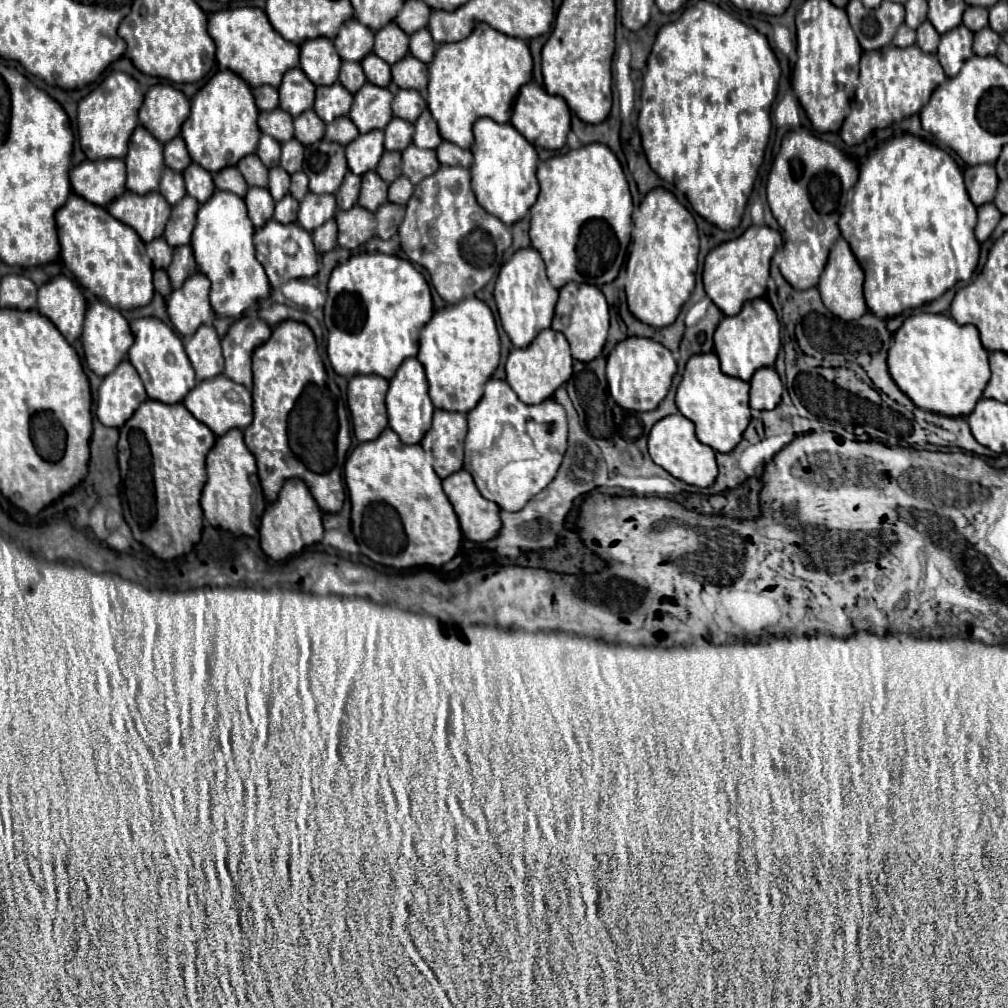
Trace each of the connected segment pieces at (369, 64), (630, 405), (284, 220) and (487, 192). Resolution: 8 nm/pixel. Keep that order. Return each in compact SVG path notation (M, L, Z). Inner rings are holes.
M373 52L367 54L361 60L361 66L365 70L367 82L375 84L375 86L389 86L391 84L391 72L389 72L389 64L381 58L377 58Z
M625 338L611 350L606 364L606 379L613 400L629 412L645 412L659 406L667 396L671 378L677 370L673 354L651 338Z
M285 194L285 198L281 198L281 202L277 202L273 218L281 224L291 224L297 220L297 210L299 210L299 202L291 194Z
M479 118L473 124L473 134L475 134L475 144L471 146L473 166L470 167L470 175L475 198L487 214L497 216L503 224L515 224L517 220L527 216L529 208L535 204L537 194L539 194L539 182L535 178L537 150L531 142L527 142L523 134L517 134L517 130L513 130L513 124L499 124L491 118Z

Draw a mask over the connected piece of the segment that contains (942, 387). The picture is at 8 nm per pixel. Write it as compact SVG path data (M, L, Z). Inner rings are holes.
M913 314L909 316L901 328L893 334L893 344L887 354L887 366L889 374L899 386L901 392L905 392L915 406L925 408L929 412L945 414L945 416L967 416L973 412L977 400L983 394L985 384L989 382L989 352L981 346L979 334L975 326L961 326L953 322L951 316L945 314Z

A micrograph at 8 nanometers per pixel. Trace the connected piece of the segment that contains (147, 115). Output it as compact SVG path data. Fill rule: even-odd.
M157 84L157 86L151 86L145 94L145 100L143 100L143 106L139 110L139 122L161 142L169 142L171 138L175 138L179 132L181 132L181 124L185 122L185 118L189 116L189 98L173 88L171 84Z

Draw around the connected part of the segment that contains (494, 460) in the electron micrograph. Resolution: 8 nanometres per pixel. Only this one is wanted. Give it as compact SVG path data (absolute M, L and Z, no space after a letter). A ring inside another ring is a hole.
M489 378L483 398L471 412L467 412L467 420L469 432L465 438L465 470L473 476L479 492L487 500L493 500L501 510L521 510L555 478L567 450L567 414L565 408L555 400L555 396L539 404L525 404L517 398L517 394L505 380Z

